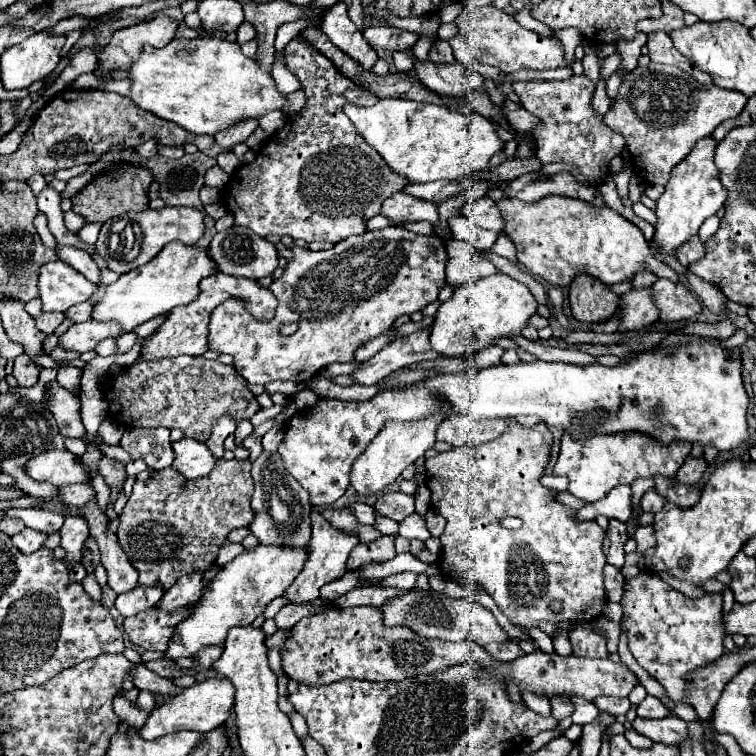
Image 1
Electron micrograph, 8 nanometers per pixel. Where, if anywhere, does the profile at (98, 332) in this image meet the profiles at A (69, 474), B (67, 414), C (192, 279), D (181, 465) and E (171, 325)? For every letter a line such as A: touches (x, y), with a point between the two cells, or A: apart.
A: apart
B: apart
C: touches (108, 322)
D: apart
E: apart

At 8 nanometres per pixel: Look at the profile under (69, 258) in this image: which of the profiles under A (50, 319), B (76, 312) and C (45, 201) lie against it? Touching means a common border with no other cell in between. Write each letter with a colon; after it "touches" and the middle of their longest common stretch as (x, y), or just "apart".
A: apart
B: apart
C: touches (75, 246)

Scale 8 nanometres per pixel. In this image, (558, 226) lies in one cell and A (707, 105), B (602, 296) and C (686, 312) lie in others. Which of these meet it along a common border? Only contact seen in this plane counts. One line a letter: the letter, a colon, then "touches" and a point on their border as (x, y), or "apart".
A: apart
B: touches (588, 275)
C: touches (668, 279)

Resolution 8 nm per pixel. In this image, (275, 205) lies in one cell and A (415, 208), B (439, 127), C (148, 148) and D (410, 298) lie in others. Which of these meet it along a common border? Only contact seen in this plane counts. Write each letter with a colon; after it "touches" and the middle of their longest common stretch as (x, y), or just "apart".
A: touches (386, 198)
B: touches (366, 141)
C: apart
D: touches (351, 235)

